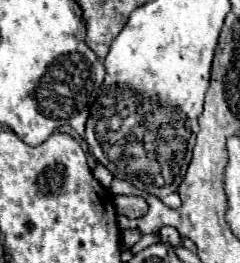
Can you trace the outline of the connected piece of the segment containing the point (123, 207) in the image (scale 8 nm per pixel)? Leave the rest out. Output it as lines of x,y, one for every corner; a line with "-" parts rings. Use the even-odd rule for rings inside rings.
120,195
114,197
114,205
116,205
116,213
126,215
128,219
140,219
146,213
146,199
140,195

